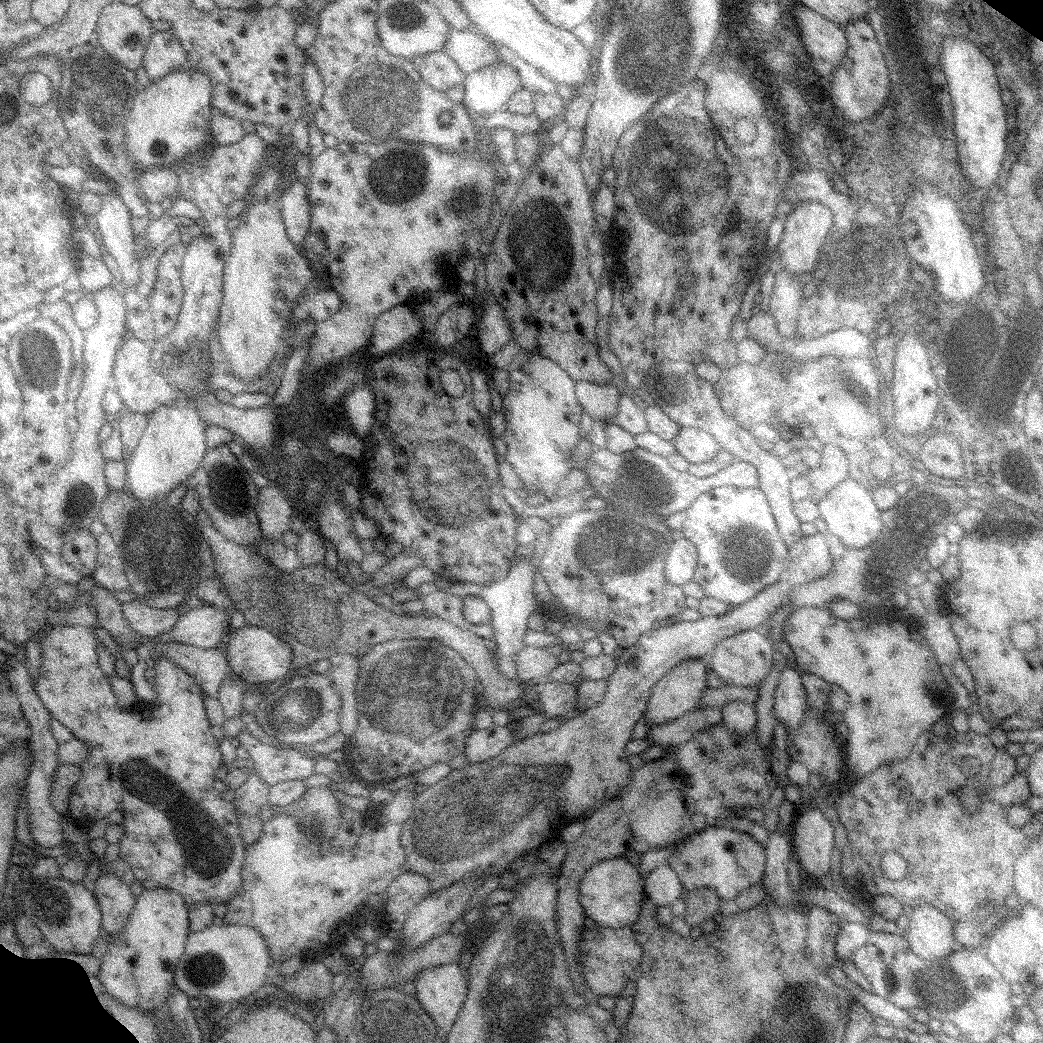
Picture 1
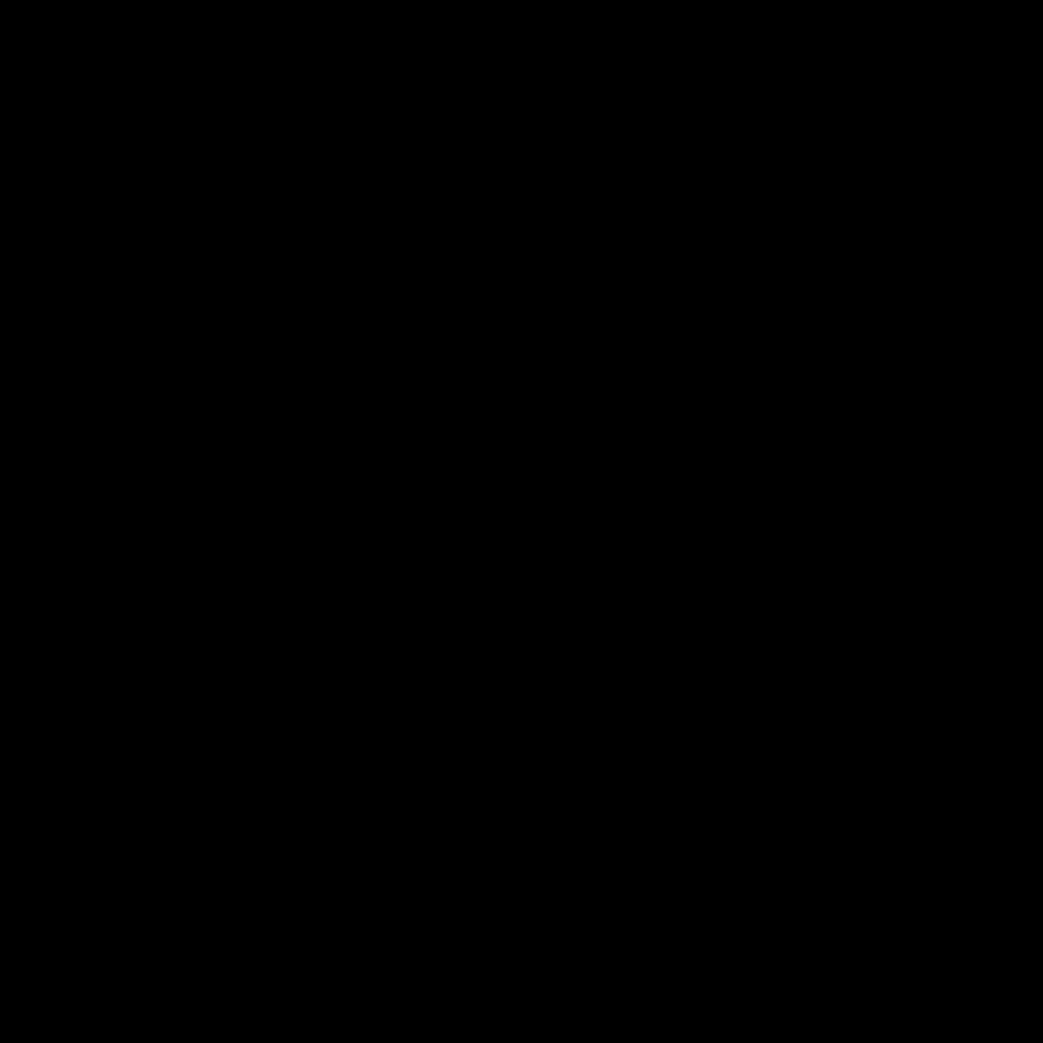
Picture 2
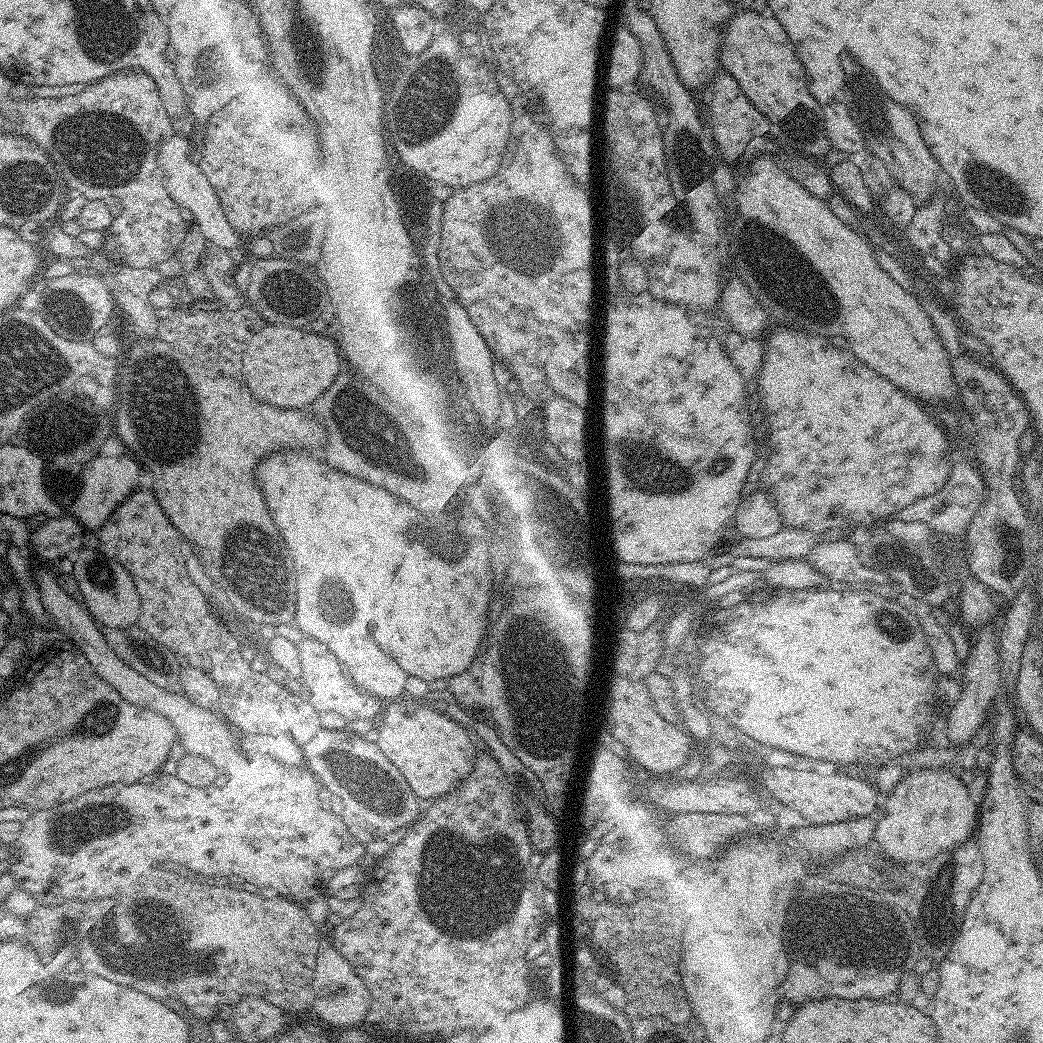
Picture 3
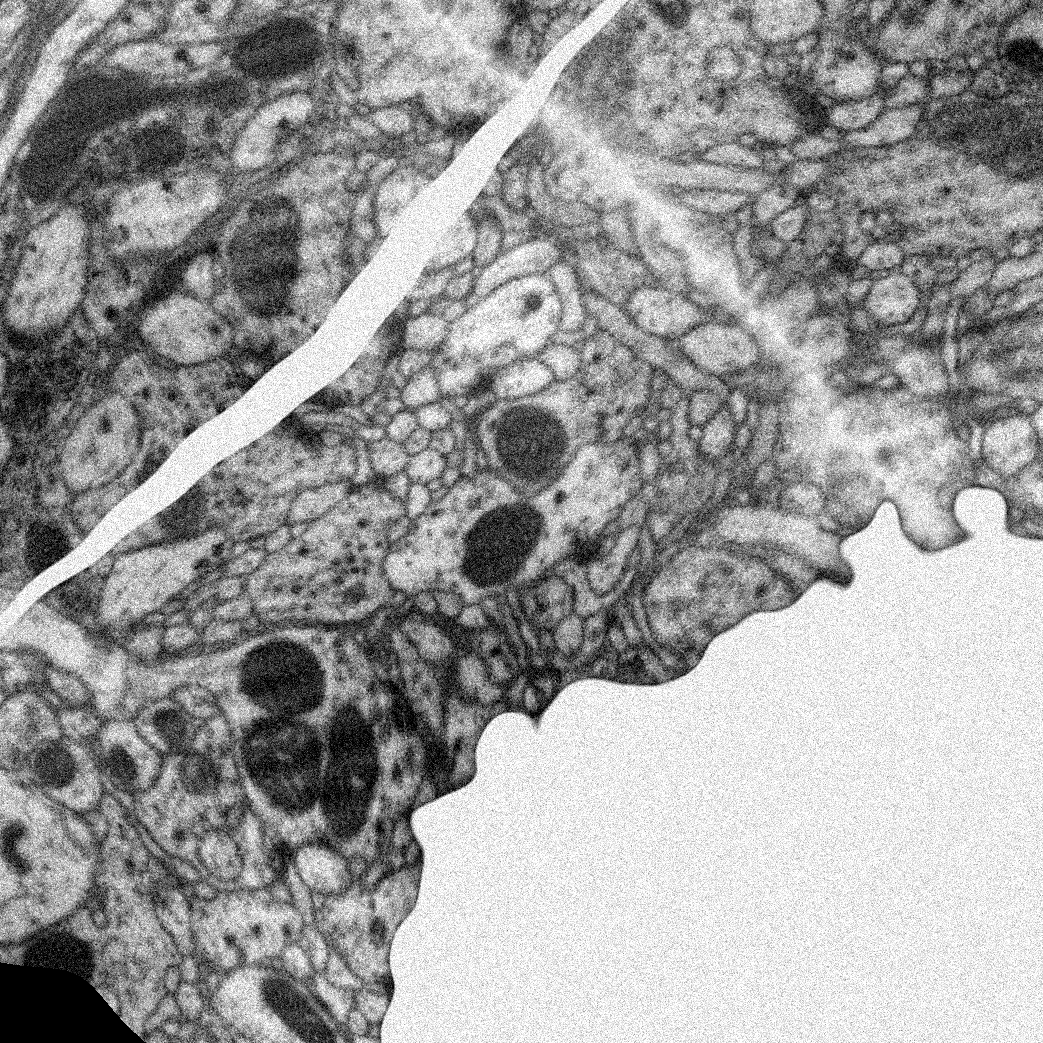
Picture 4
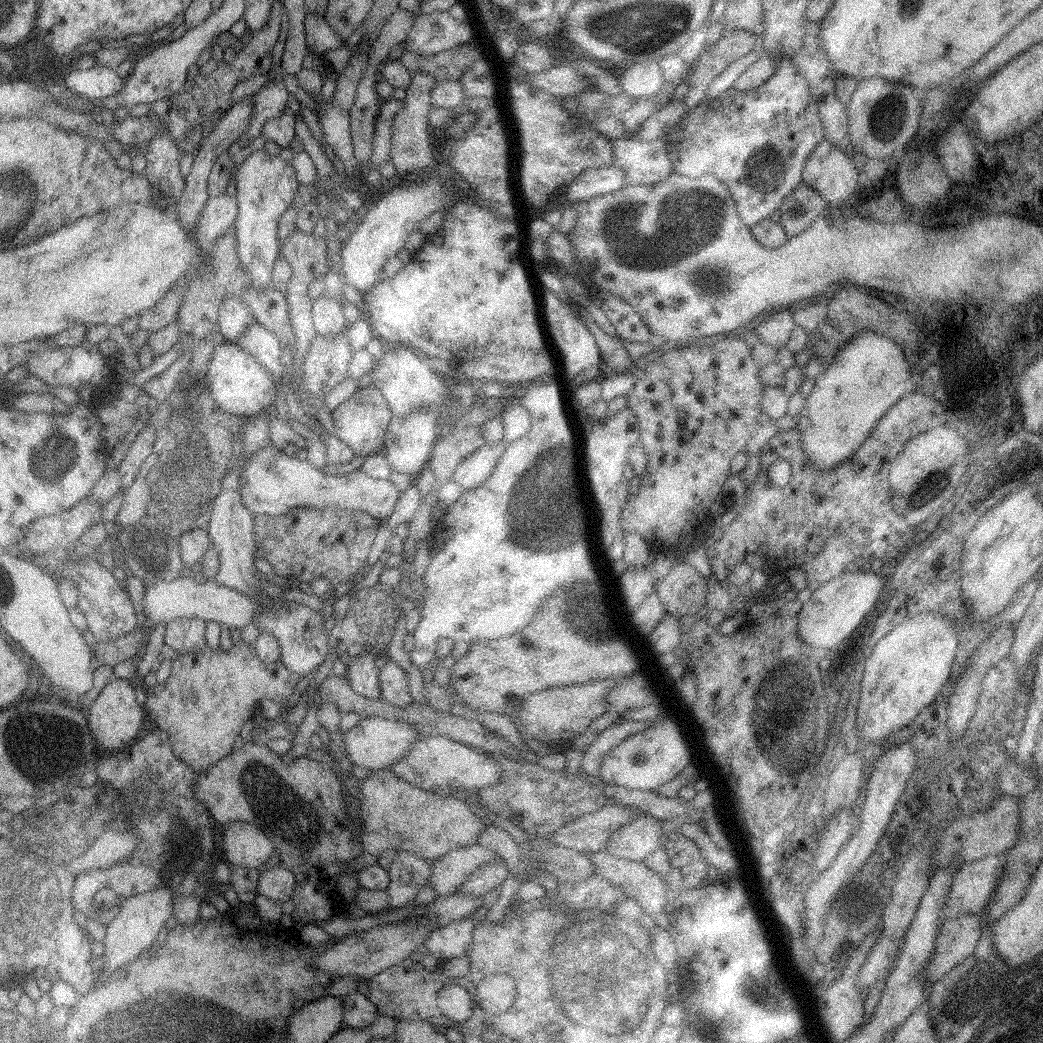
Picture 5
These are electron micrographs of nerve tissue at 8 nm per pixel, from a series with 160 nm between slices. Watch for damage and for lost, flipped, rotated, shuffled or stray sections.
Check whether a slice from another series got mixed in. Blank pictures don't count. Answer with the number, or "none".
3

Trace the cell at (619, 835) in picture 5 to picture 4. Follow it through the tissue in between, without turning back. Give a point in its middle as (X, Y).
(569, 214)

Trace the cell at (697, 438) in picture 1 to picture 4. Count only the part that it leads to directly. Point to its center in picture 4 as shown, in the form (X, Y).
(422, 389)

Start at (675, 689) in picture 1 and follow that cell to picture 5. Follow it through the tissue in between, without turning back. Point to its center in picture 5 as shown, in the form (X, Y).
(376, 744)

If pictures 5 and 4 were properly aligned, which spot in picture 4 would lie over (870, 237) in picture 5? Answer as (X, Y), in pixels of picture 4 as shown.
(101, 676)

